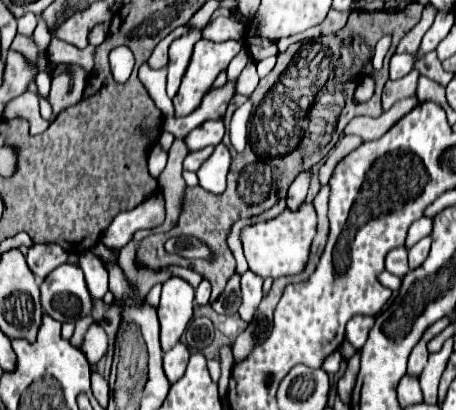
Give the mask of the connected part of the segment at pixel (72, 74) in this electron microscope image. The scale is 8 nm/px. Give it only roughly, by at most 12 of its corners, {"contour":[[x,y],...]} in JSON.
{"contour":[[80,65],[52,77],[52,113],[78,103],[88,73]]}

